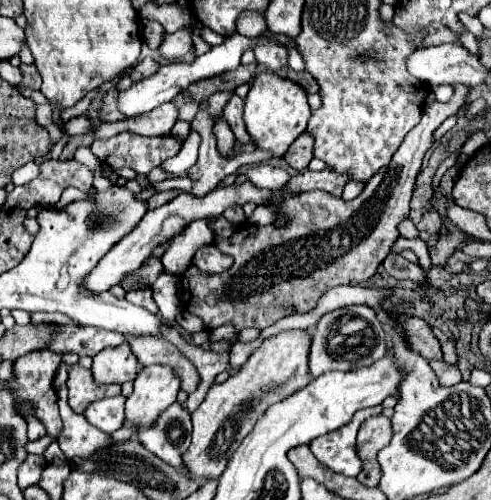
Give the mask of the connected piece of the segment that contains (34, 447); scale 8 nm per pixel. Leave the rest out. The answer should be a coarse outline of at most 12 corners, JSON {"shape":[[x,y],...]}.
{"shape":[[49,435],[26,444],[27,453],[42,455],[55,439]]}

